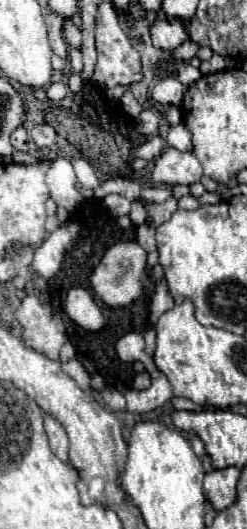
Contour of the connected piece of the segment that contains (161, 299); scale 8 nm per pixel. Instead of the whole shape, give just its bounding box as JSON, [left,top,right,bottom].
[148,281,174,323]

